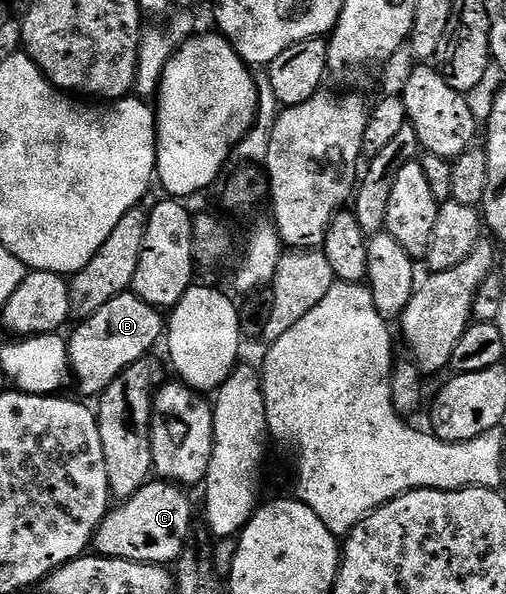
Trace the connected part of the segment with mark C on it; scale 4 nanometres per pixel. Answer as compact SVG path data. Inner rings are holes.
M161 479L147 481L136 495L115 504L107 512L94 533L93 548L103 557L139 561L145 565L169 566L177 562L192 537L190 501L186 493L187 490L177 483Z

